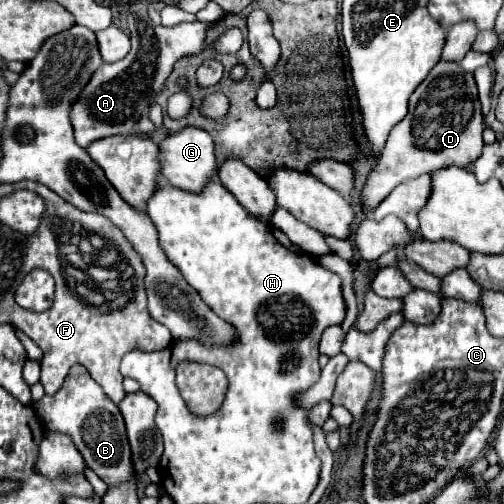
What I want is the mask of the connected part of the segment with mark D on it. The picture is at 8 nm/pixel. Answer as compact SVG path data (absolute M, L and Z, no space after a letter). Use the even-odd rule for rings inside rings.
M440 61L430 73L428 77L416 87L416 91L410 97L410 109L408 115L390 131L388 141L382 149L382 155L378 159L376 169L370 173L368 183L364 187L364 205L368 207L376 207L398 183L404 183L408 179L416 179L424 173L436 171L436 169L444 169L444 167L468 167L472 165L484 147L482 141L482 113L480 113L480 101L478 101L478 89L476 89L476 81L474 75L464 71L460 63L448 63L448 61Z

